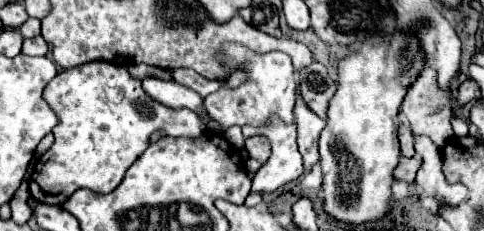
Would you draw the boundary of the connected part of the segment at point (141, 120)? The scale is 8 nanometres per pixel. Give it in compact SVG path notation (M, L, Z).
M88 62L78 68L68 68L56 74L52 82L44 88L44 100L58 114L58 124L54 126L54 144L42 154L36 162L34 174L30 176L30 194L34 200L42 204L64 204L68 196L78 188L90 188L98 194L112 192L124 178L126 168L134 162L146 148L148 138L156 130L164 130L166 136L184 136L184 138L200 138L202 122L192 110L172 110L158 102L154 102L134 80L126 66L116 66L110 62Z

